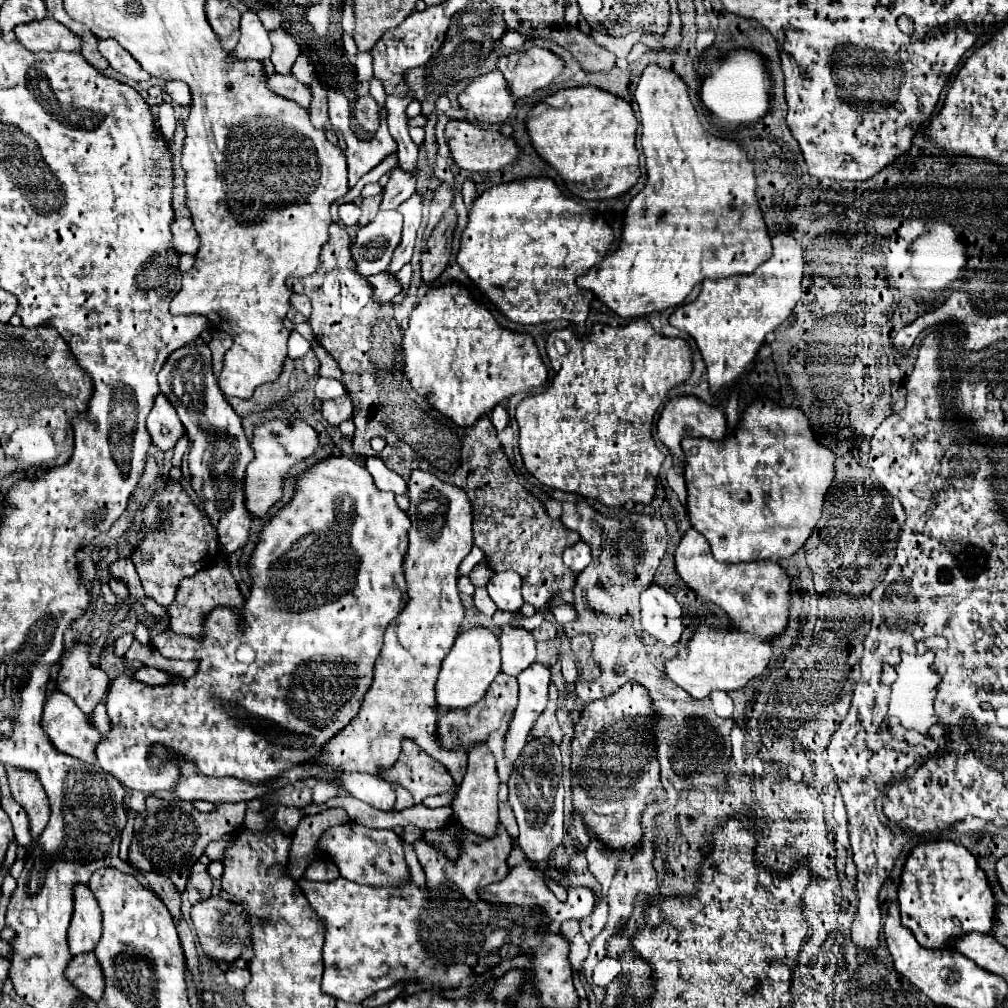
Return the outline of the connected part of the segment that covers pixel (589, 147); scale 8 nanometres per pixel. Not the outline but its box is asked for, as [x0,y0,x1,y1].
[525,87,639,199]

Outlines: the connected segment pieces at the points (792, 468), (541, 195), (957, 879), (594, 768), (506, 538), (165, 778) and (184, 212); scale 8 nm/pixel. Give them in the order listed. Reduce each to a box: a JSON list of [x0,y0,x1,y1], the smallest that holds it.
[[681,399,835,563],[457,177,613,325],[901,841,995,949],[573,681,663,849],[453,415,579,609],[97,455,411,795],[173,207,199,255]]

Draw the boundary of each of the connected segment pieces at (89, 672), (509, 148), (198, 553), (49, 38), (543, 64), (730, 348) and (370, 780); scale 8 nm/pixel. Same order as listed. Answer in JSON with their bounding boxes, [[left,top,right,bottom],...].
[[57,641,109,717],[445,119,519,173],[131,477,219,607],[15,17,81,51],[497,47,565,97],[669,233,805,393],[341,773,395,811]]

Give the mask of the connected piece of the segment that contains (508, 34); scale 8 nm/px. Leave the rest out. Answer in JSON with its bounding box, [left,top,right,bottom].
[495,31,525,49]

